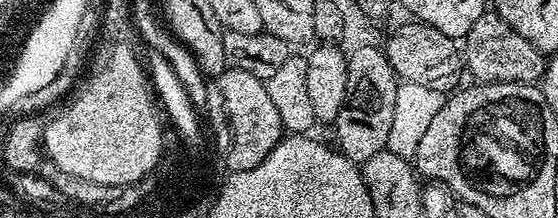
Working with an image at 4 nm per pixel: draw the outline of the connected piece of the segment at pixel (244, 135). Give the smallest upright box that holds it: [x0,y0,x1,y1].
[215,67,283,172]

